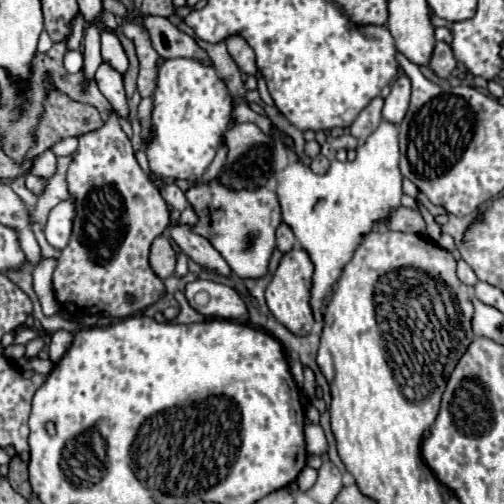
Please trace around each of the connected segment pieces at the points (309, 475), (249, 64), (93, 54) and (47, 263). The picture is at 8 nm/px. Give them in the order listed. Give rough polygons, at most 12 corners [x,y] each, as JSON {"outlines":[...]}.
{"outlines":[[[306,468],[296,478],[300,492],[306,492],[316,482],[314,468]],[[242,36],[226,38],[240,72],[256,74],[254,50]],[[102,16],[84,32],[86,82],[102,62],[100,32]],[[56,258],[34,266],[34,292],[46,316],[60,312],[52,272]]]}

